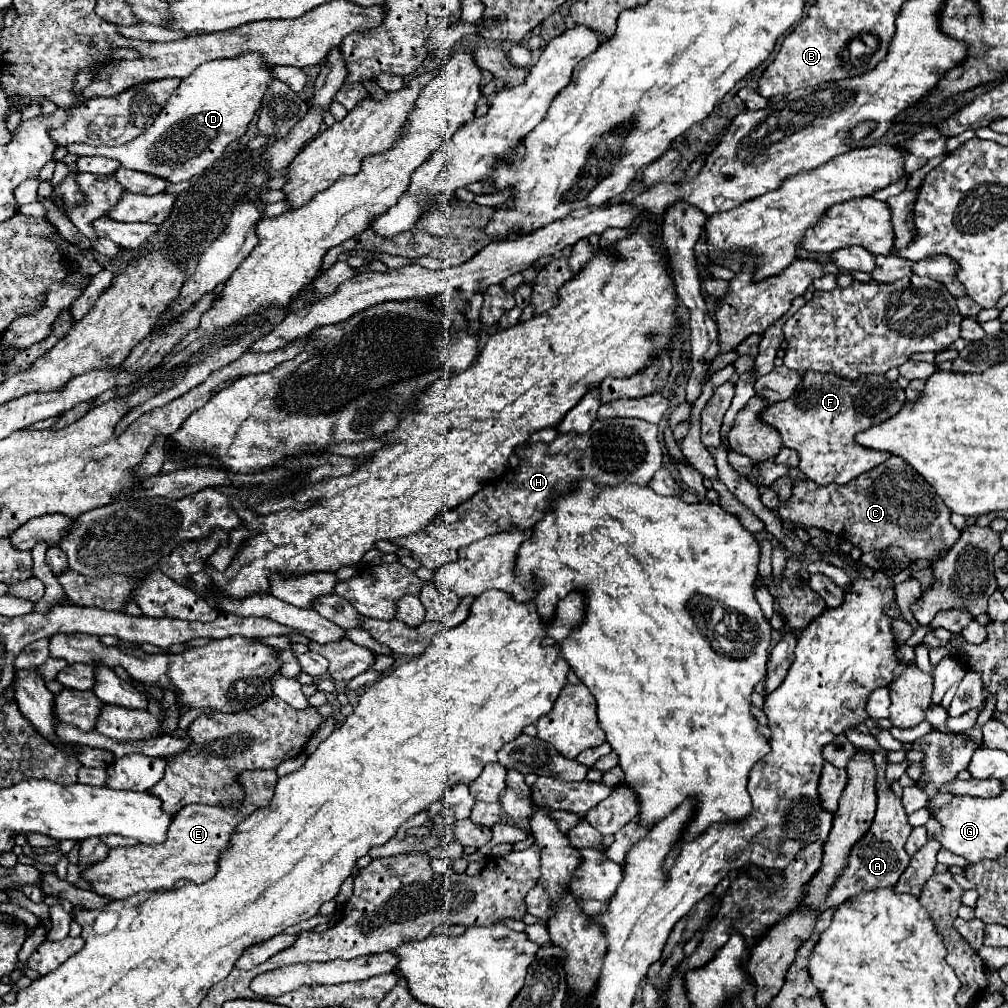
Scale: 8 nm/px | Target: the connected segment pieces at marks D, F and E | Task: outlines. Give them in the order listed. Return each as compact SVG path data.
M253 53L249 57L207 61L181 81L153 125L133 141L121 147L93 147L77 143L69 145L67 151L77 157L101 155L117 159L125 169L149 173L169 183L187 181L215 163L223 155L225 147L245 133L261 105L269 81L273 79L269 65L265 65L261 57L253 57Z
M805 371L799 391L785 401L767 405L759 419L779 431L785 447L799 453L799 471L807 479L817 485L845 485L891 457L889 453L859 447L853 443L853 437L895 415L903 403L903 389L895 387L885 375L869 373L851 381L833 373Z
M273 769L241 773L239 781L245 789L245 799L239 809L187 805L173 817L167 829L167 839L163 843L155 843L155 845L137 843L133 847L113 847L109 855L99 863L91 863L91 865L79 863L81 877L89 881L93 893L101 897L109 897L111 901L131 897L139 891L159 891L159 889L165 891L165 889L171 889L175 881L181 881L181 879L205 883L217 873L219 853L229 843L229 837L237 827L237 823L241 823L253 811L269 805L277 779L279 777Z

